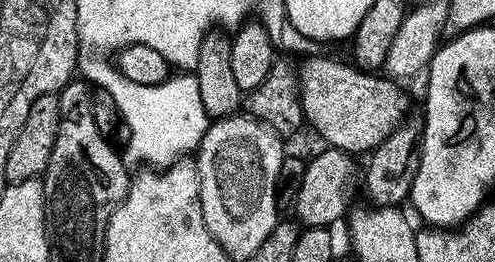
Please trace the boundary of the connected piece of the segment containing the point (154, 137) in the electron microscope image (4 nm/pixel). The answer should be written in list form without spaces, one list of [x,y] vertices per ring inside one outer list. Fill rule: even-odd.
[[[110,67],[100,70],[98,77],[108,92],[118,96],[114,105],[122,112],[126,129],[130,132],[131,162],[155,161],[158,167],[173,165],[175,161],[197,150],[212,124],[201,105],[194,75],[171,75],[159,85],[141,85],[132,83],[132,79],[118,72],[117,68]],[[189,133],[190,137],[186,137]]]

